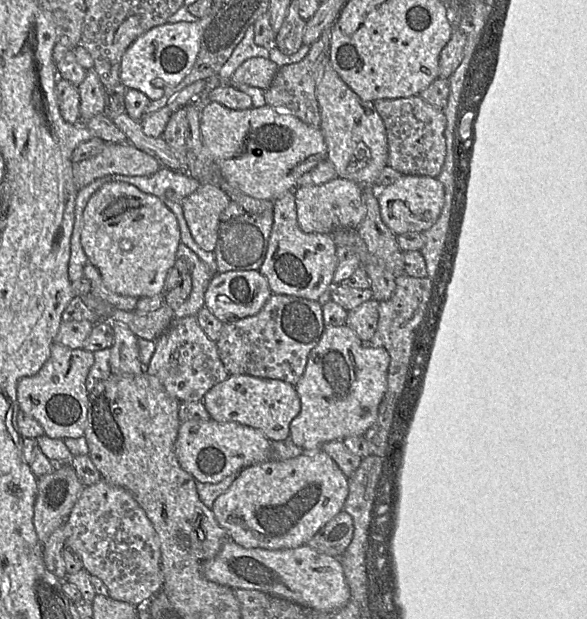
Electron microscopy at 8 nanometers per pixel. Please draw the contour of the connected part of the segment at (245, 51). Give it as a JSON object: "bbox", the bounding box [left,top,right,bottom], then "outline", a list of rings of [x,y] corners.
{"bbox":[218,26,270,82],"outline":[[[253,26],[246,31],[243,39],[236,46],[229,59],[225,62],[218,73],[221,82],[230,82],[235,70],[246,60],[250,58],[266,58],[270,56],[270,48],[258,46],[254,42]]]}

